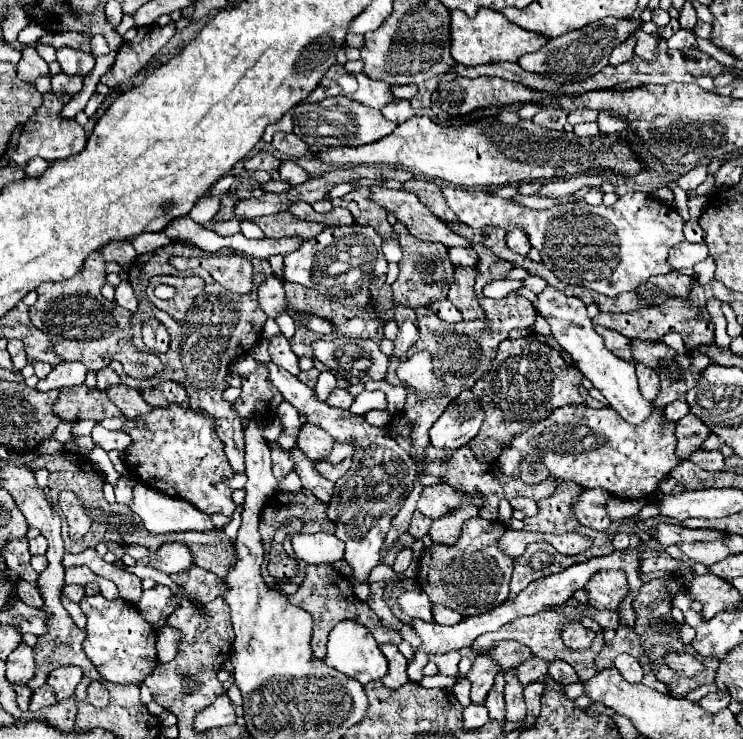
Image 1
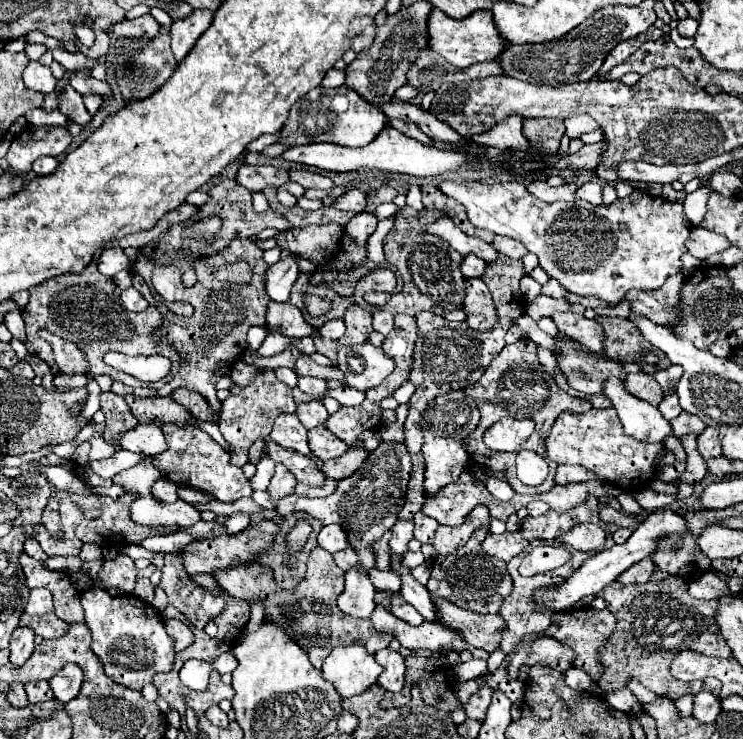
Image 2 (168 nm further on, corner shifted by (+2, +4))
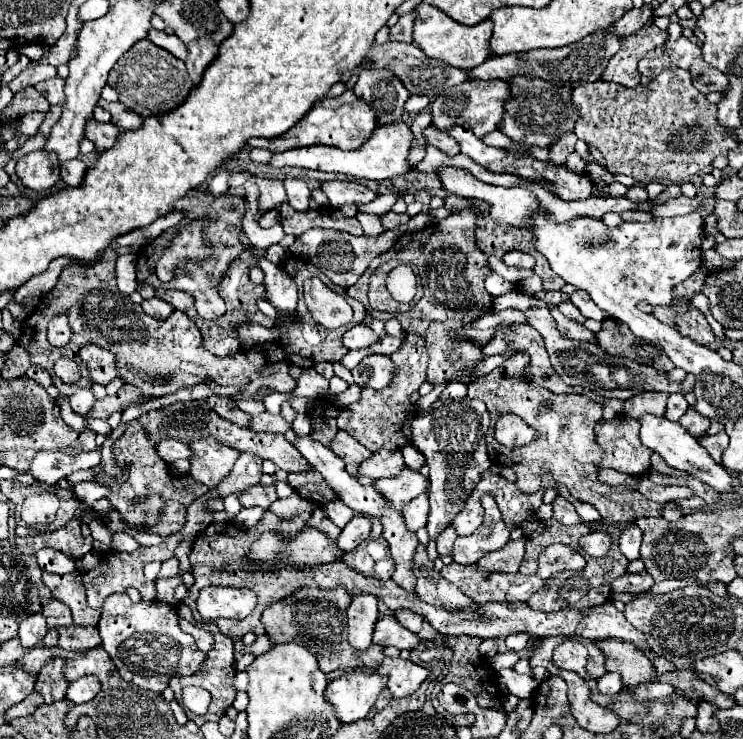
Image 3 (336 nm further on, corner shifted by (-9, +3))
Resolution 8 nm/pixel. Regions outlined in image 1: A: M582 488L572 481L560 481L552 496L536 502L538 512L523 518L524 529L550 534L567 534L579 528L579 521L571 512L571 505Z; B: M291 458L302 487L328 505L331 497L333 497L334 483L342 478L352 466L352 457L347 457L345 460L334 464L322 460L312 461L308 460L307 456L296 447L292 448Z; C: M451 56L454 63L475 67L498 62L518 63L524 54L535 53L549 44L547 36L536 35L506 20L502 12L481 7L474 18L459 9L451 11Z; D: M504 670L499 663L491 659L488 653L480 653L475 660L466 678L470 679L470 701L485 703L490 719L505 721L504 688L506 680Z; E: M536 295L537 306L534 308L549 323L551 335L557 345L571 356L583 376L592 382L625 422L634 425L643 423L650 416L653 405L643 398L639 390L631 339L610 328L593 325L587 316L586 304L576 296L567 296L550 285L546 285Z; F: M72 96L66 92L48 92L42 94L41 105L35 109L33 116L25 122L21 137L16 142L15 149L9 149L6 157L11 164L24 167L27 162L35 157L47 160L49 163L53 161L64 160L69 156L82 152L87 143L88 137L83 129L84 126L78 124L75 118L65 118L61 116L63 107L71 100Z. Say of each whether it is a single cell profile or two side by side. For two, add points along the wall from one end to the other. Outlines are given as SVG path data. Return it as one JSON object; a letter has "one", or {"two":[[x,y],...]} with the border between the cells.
{"A":"one","B":{"two":[[316,461],[313,466],[314,469],[324,478],[334,482]]},"C":"one","D":{"two":[[502,674],[500,672],[493,679],[484,702]]},"E":{"two":[[594,325],[594,330],[609,349],[618,357],[633,363]]},"F":"one"}

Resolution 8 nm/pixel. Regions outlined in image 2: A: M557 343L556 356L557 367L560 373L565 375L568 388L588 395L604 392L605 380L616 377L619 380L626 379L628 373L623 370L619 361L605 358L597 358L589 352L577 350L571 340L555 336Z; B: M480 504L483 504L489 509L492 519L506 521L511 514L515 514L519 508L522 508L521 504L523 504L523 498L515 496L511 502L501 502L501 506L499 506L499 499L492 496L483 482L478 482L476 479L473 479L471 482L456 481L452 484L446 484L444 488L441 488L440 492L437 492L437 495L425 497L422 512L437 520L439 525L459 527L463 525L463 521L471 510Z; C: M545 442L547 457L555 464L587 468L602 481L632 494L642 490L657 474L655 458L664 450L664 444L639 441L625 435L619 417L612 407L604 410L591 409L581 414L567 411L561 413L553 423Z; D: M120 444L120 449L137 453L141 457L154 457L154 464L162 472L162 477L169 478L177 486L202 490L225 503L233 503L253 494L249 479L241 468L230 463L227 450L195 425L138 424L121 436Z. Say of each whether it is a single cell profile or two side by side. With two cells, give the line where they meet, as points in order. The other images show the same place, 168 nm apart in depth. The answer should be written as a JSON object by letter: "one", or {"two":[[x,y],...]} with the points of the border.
{"A":"one","B":"one","C":"one","D":{"two":[[162,426],[167,447],[153,456]]}}

